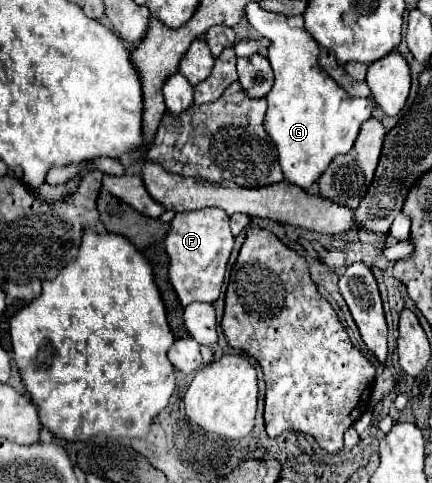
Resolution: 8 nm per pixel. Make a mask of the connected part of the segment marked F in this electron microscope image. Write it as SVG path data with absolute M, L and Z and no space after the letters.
M209 207L175 215L165 237L165 251L169 255L169 281L183 307L193 301L213 303L219 297L233 243L235 239L229 231L229 215L221 209Z

